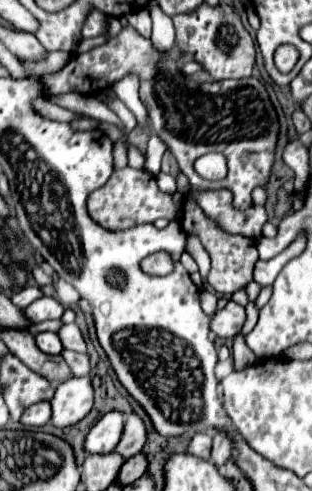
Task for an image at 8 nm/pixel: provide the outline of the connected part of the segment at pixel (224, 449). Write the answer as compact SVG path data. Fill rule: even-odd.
M217 432L213 440L213 450L211 450L213 464L217 468L225 466L225 462L231 458L231 450L233 450L233 442L229 440L229 436L225 432Z

